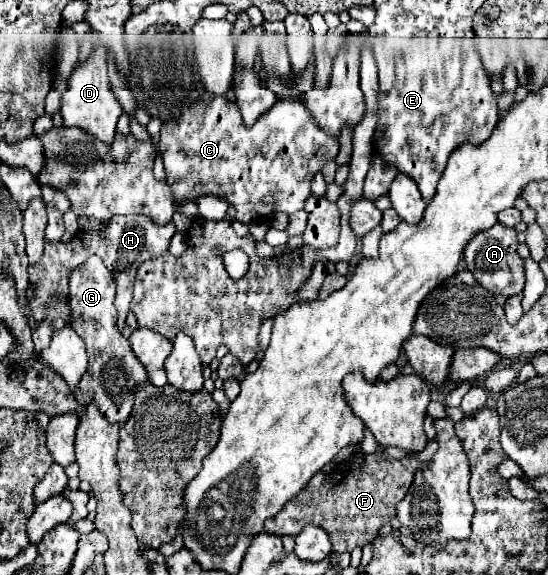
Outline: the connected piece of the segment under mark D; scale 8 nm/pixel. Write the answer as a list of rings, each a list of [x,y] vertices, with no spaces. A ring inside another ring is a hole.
[[[96,45],[88,61],[78,63],[72,75],[68,77],[68,91],[62,93],[62,119],[64,125],[68,127],[80,127],[88,131],[90,135],[98,137],[106,145],[112,145],[114,133],[116,133],[116,123],[118,117],[124,113],[122,105],[118,103],[116,95],[112,93],[110,87],[110,77],[108,77],[108,65],[106,65],[106,47]]]

